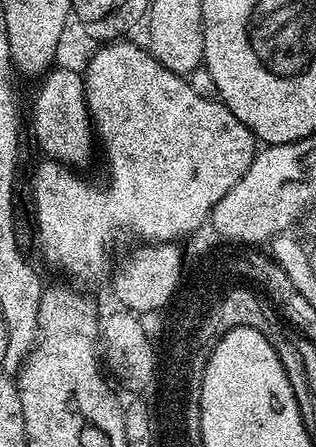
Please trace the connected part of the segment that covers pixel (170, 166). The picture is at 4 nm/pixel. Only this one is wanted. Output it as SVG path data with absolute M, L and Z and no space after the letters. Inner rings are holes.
M120 38L115 42L105 43L97 47L96 52L89 60L87 68L83 71L84 77L84 101L88 103L88 113L92 116L92 126L95 139L104 147L104 156L108 159L108 185L105 188L99 188L96 184L91 184L88 180L80 177L79 171L73 170L69 165L60 164L57 160L47 158L41 159L41 164L32 172L32 216L36 219L36 240L40 243L40 252L57 268L60 272L65 272L68 276L73 276L76 280L85 280L92 284L95 280L100 280L109 275L110 265L114 260L114 249L117 247L120 234L130 237L134 232L140 232L140 236L176 236L177 232L188 232L188 228L195 228L198 233L205 227L206 221L211 217L214 206L246 174L252 159L256 157L258 151L258 141L245 124L238 122L234 114L219 99L211 100L202 98L199 94L194 94L190 90L187 79L181 73L166 70L166 66L152 57L147 47L136 44L127 44L127 39Z

